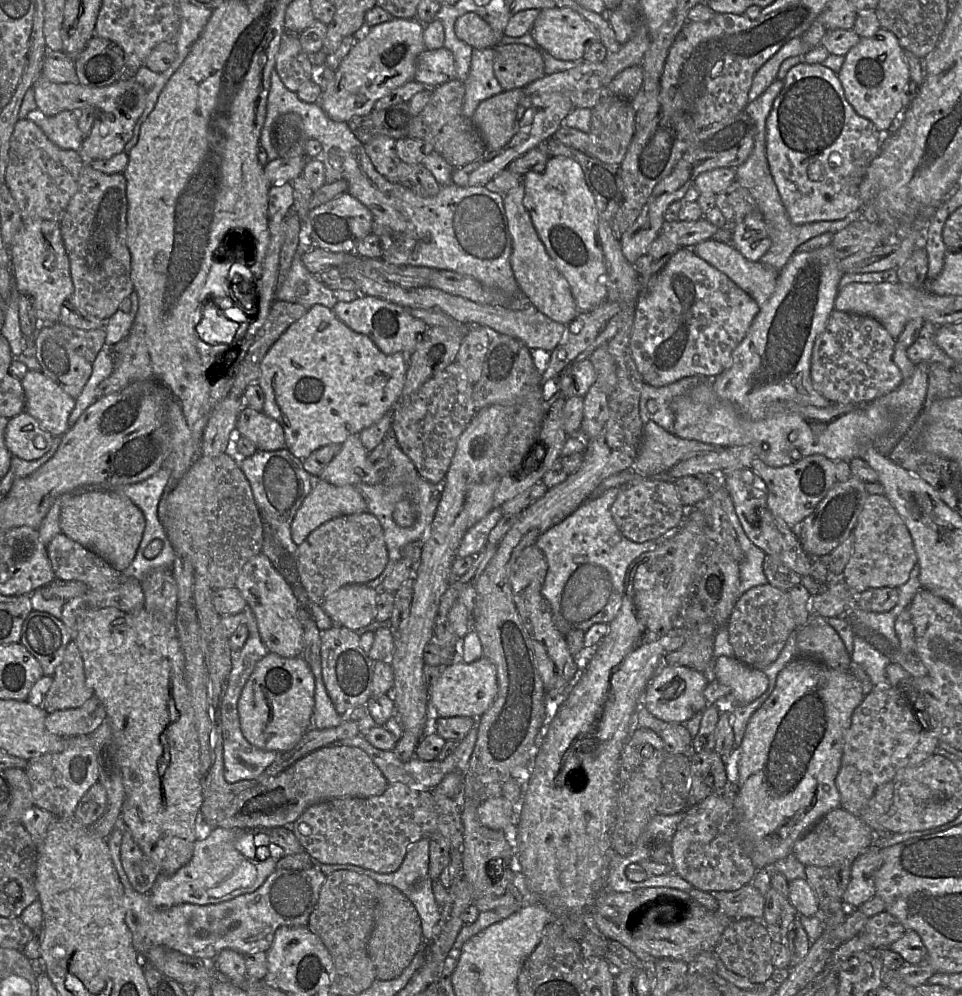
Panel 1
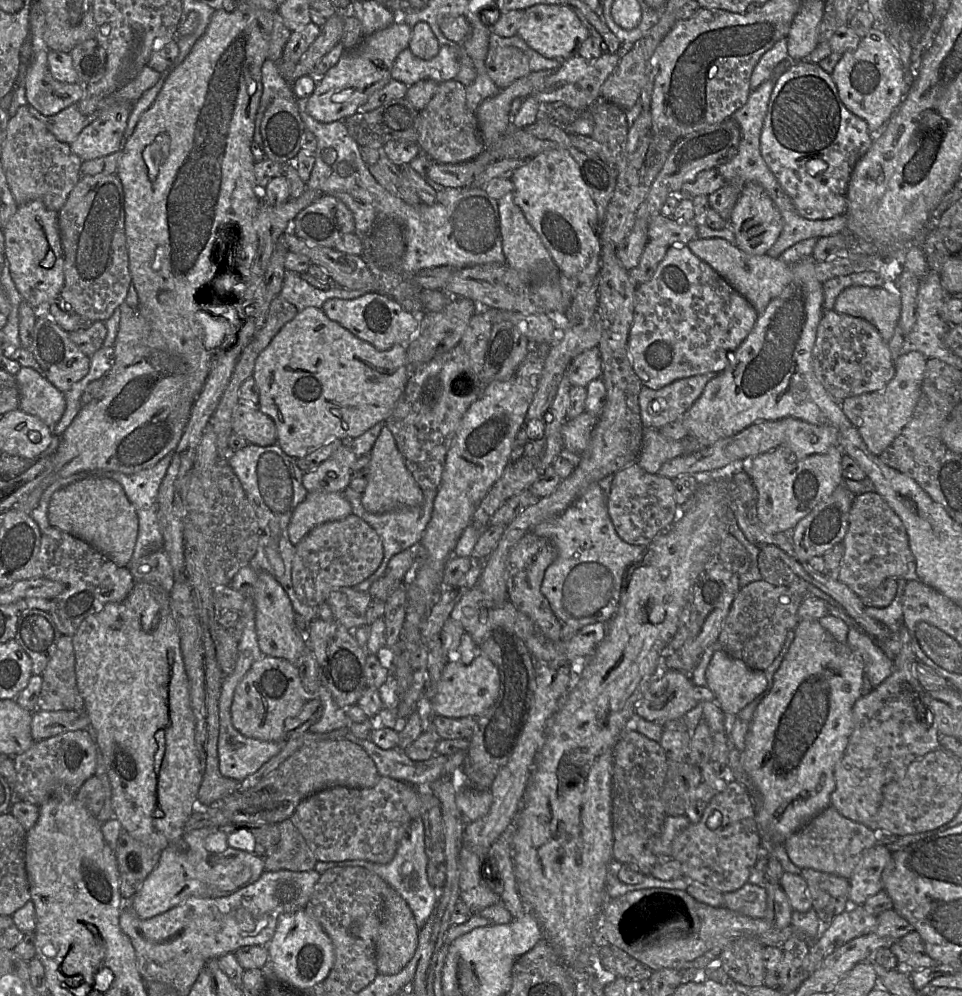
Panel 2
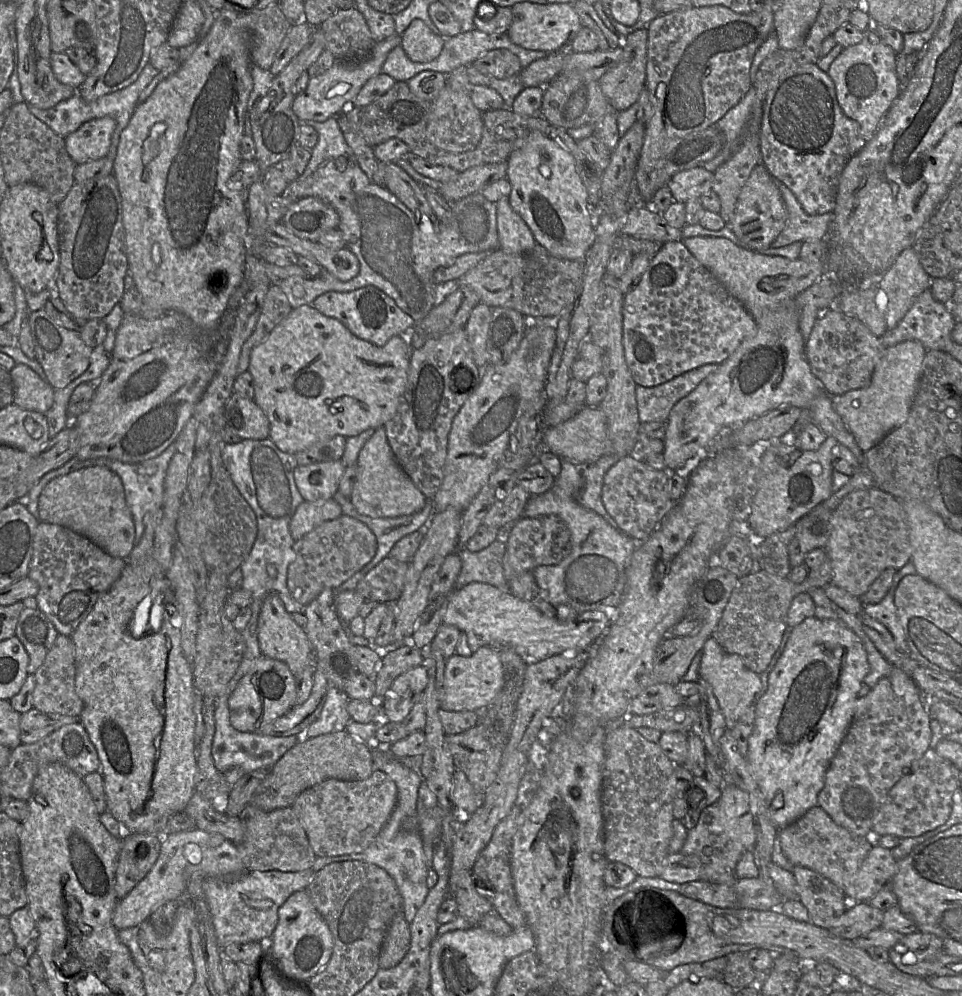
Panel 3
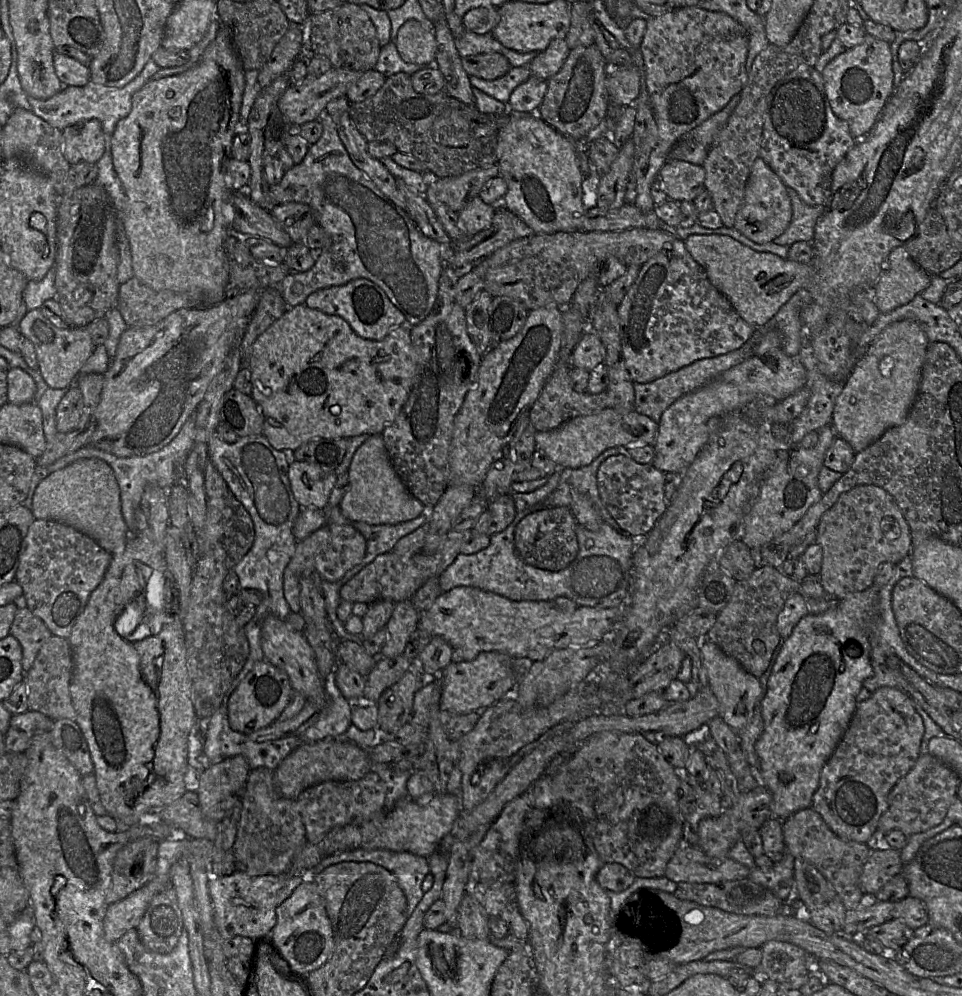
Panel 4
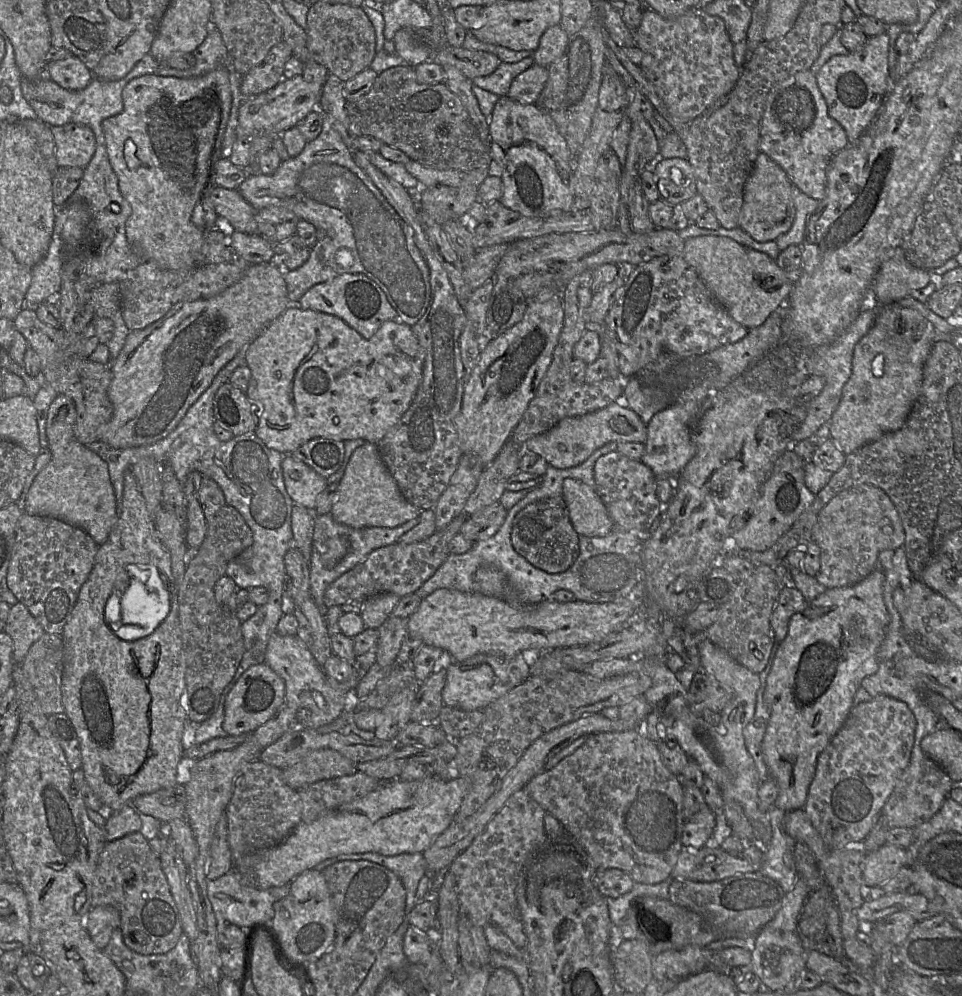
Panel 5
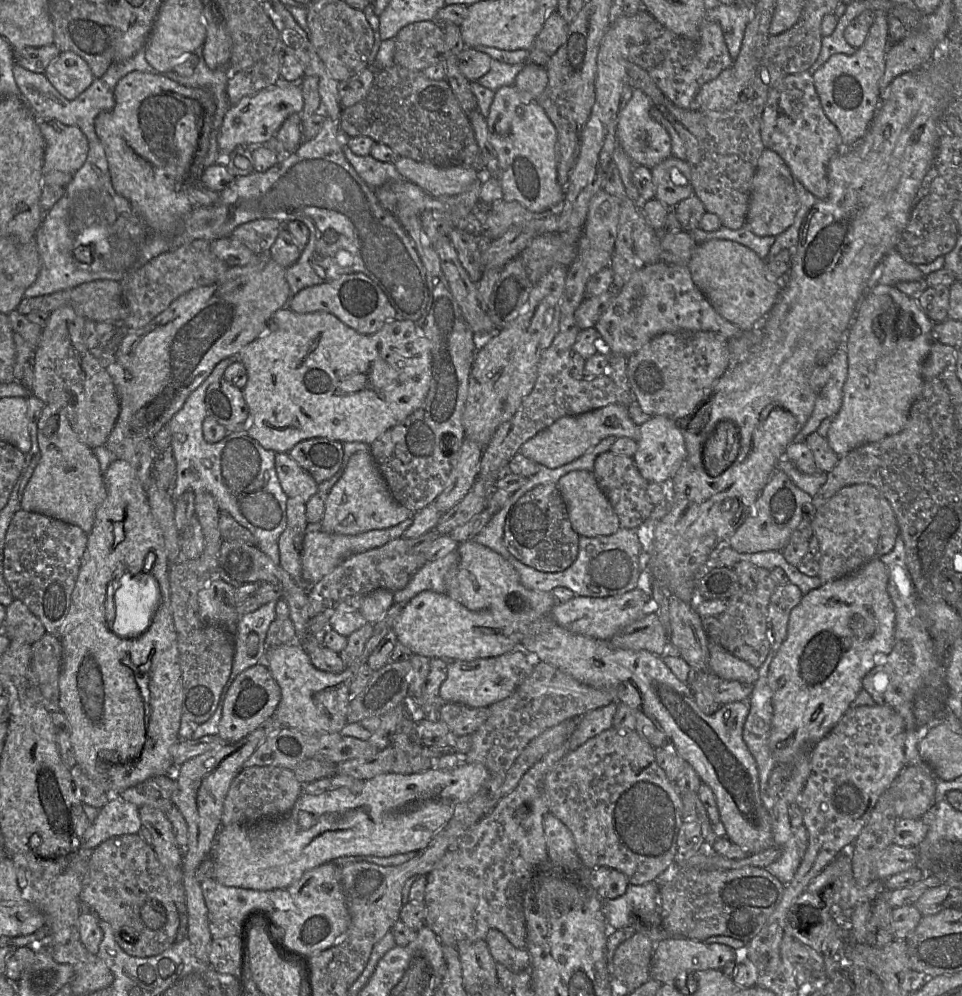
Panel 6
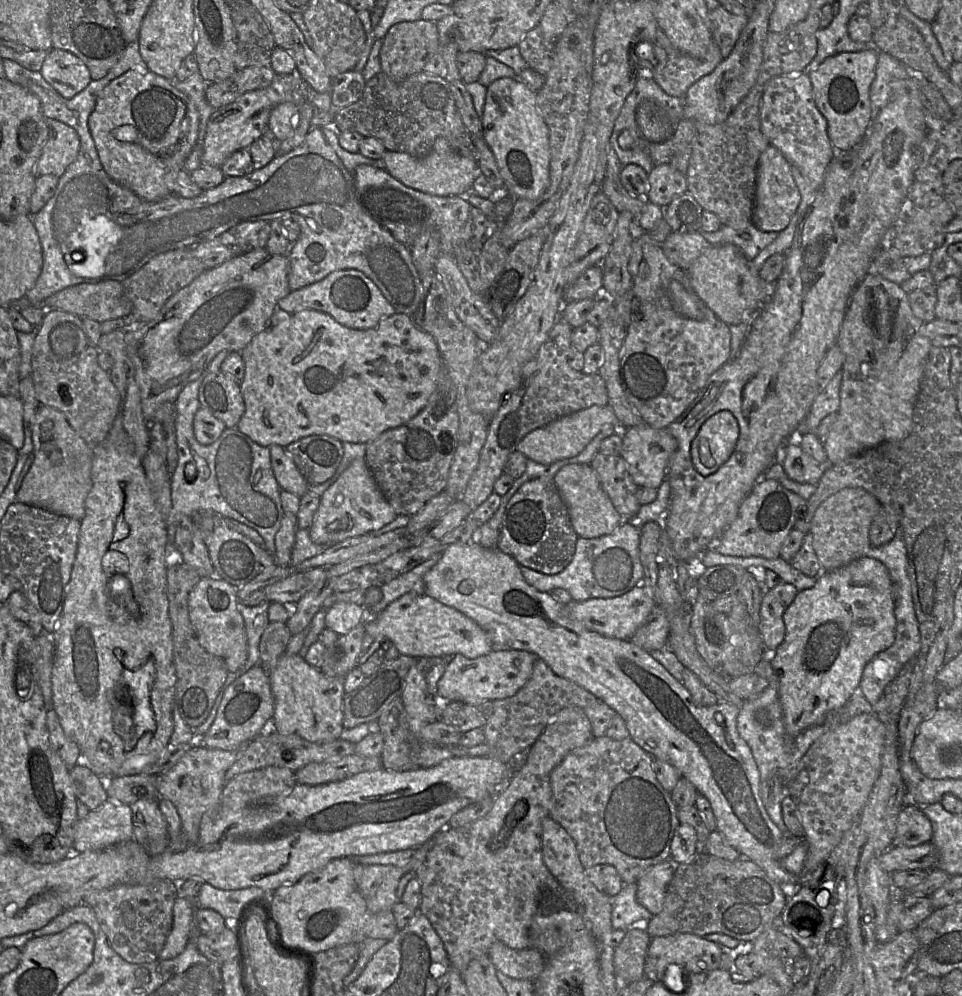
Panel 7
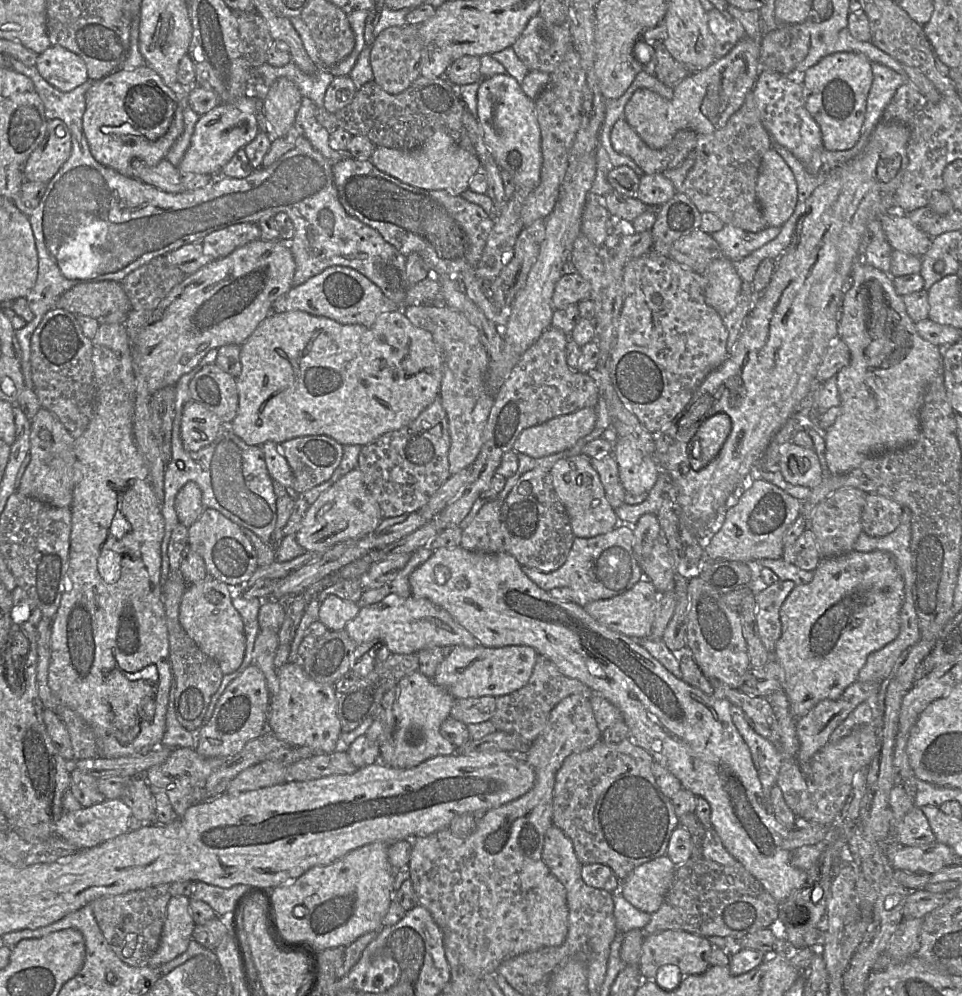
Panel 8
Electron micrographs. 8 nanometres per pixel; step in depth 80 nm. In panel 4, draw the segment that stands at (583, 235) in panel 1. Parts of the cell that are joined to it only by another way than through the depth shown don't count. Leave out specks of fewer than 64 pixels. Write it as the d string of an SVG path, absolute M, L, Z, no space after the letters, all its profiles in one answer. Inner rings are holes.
M511 112L497 140L497 165L507 184L502 205L522 219L535 234L576 232L588 210L583 204L583 175L578 165L576 143L563 136L535 113Z

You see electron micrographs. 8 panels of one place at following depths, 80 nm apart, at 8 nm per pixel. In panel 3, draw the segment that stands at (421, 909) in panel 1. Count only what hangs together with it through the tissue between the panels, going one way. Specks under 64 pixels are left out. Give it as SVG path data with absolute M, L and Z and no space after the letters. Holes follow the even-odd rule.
M371 748L370 751L374 769L387 774L397 786L396 806L375 841L364 851L341 856L316 857L311 870L315 873L331 863L344 861L362 861L383 868L396 883L403 898L404 916L410 923L430 890L426 884L428 868L417 822L418 789L423 779L418 773L403 765L399 759L393 757L389 751L378 748Z

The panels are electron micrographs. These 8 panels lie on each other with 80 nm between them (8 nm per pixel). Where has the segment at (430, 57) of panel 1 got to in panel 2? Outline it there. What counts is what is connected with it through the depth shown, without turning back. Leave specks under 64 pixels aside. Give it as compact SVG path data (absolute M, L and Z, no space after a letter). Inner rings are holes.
M441 45L438 54L430 60L420 59L406 48L395 59L391 77L410 86L424 79L438 83L456 79L458 71L457 50L452 46Z

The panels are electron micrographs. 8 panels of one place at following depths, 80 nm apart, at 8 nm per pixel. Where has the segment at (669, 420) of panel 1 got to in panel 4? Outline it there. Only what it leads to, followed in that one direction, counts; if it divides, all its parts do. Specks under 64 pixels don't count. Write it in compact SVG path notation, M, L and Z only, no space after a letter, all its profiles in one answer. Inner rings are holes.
M756 329L754 335L737 350L716 357L697 360L677 371L671 372L649 383L634 382L634 411L649 417L658 423L663 412L678 399L703 387L725 371L754 355L755 349L760 340L760 335L762 335L762 330L763 329Z

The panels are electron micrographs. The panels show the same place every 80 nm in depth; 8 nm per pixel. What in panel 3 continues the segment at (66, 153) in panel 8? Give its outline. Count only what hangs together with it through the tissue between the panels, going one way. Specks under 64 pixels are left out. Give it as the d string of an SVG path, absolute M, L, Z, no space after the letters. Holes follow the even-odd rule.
M109 116L85 122L65 138L67 153L76 165L106 157L115 127Z

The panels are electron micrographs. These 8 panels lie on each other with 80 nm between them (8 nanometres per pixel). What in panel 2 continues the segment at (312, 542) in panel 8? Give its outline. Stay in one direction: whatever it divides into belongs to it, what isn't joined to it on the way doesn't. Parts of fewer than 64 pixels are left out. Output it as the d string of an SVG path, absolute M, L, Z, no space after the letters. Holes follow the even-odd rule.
M386 426L380 432L371 452L367 486L362 492L361 503L372 514L382 514L400 508L418 506L423 501L423 491L405 465L392 432Z

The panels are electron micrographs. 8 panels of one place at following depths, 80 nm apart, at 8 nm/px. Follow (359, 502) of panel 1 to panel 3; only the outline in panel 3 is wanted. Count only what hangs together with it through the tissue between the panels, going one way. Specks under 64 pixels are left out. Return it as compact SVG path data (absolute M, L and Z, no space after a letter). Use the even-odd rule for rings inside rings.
M333 498L304 501L297 507L290 521L290 534L298 541L322 523L340 516L342 508Z

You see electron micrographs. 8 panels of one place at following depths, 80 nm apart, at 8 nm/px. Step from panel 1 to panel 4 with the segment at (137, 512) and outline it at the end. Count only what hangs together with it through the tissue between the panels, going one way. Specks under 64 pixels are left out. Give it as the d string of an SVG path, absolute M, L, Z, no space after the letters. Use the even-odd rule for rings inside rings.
M98 458L78 460L44 478L34 491L31 512L35 519L59 521L88 535L110 554L122 553L131 534L122 515L120 488L113 469Z

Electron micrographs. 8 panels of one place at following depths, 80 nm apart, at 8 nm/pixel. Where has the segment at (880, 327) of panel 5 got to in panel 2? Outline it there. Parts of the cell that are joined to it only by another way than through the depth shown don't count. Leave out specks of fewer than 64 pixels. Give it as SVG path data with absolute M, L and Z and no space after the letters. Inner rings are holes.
M921 352L902 354L894 361L894 377L884 388L850 396L840 402L843 413L857 428L865 445L873 454L880 455L911 420L920 397L926 362L927 358Z

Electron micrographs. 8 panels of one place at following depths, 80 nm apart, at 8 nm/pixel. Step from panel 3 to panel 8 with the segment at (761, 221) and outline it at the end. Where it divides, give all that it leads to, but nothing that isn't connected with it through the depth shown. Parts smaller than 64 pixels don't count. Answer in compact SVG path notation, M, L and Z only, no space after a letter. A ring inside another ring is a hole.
M771 147L759 168L756 195L768 226L782 227L797 203L797 183L782 156Z

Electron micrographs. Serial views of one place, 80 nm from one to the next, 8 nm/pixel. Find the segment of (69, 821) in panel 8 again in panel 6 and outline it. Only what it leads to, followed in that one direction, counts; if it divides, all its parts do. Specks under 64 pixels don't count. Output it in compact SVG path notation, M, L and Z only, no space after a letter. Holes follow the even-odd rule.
M111 797L86 830L82 848L94 850L112 837L136 834L141 827L138 807L119 797Z

